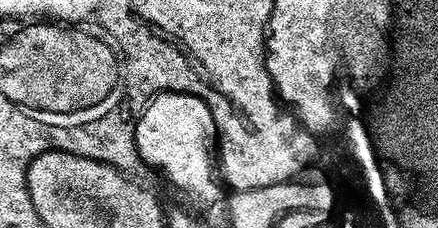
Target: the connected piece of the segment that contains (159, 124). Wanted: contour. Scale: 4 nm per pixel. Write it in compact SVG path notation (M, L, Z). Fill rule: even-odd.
M176 90L156 92L148 107L134 122L134 145L141 163L153 166L168 177L176 190L188 197L196 210L212 210L220 202L220 186L212 175L214 163L213 119L210 108L193 94L179 94Z

